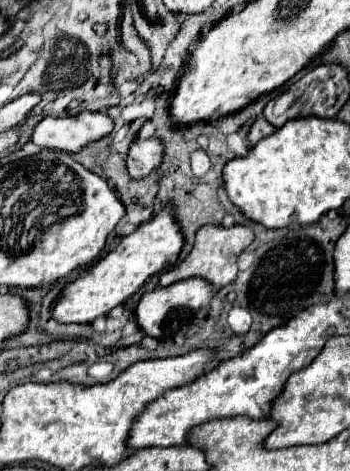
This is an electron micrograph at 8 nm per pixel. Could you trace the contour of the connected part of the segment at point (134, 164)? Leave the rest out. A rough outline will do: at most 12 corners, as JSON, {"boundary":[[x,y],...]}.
{"boundary":[[135,139],[127,169],[133,179],[149,175],[161,165],[163,141]]}

